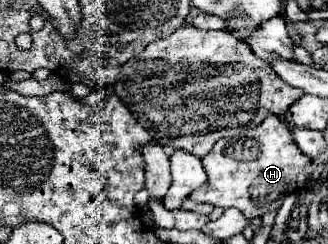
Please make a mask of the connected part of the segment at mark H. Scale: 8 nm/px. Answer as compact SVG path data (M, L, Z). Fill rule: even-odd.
M271 114L255 130L245 132L241 138L223 138L223 140L217 140L213 144L213 150L207 156L203 156L201 162L205 166L205 172L207 172L209 180L199 190L191 192L189 198L193 202L207 202L207 204L213 204L217 208L231 208L231 206L239 208L251 220L255 216L263 216L265 212L277 210L281 206L283 194L295 190L297 174L305 166L311 164L311 158L307 158L305 154L301 154L301 150L295 146L293 138L289 134L289 124L281 122L279 116Z

